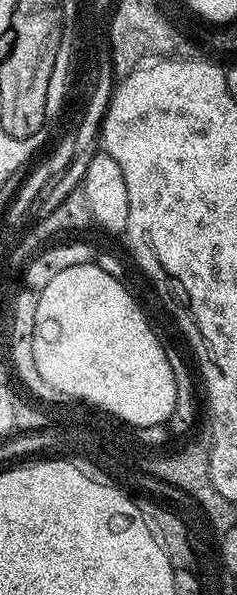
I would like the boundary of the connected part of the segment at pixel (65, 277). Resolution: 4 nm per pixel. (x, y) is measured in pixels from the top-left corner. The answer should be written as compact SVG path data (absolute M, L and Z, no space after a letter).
M96 262L71 266L52 278L52 282L36 296L40 304L38 341L34 351L36 367L48 384L56 384L64 393L74 394L77 399L81 396L96 398L126 419L159 427L165 425L170 417L170 404L176 404L177 386L174 380L170 380L166 360L162 360L167 349L158 341L141 306L122 283Z

